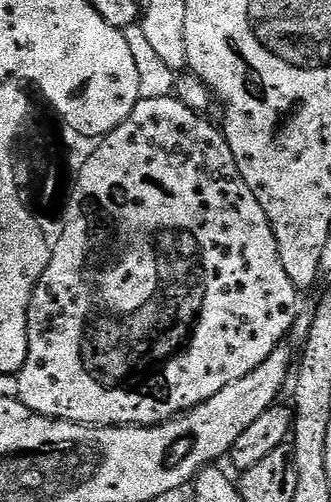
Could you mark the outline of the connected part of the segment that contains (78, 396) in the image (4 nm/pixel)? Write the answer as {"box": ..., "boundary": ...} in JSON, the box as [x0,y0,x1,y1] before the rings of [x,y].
{"box":[16,95,300,427],"boundary":[[[174,95],[139,99],[132,109],[132,113],[128,113],[128,117],[124,122],[116,125],[116,129],[108,132],[106,146],[102,147],[98,154],[94,155],[94,159],[90,163],[86,164],[86,169],[79,180],[77,191],[74,191],[73,202],[70,202],[69,215],[60,220],[58,239],[52,243],[50,260],[40,277],[40,281],[34,286],[34,292],[28,305],[28,357],[16,376],[18,380],[16,398],[25,407],[35,411],[37,415],[47,415],[50,419],[63,419],[69,423],[89,423],[95,427],[121,427],[123,425],[155,427],[158,423],[166,423],[174,416],[181,415],[183,411],[191,411],[196,405],[206,403],[208,397],[216,397],[216,393],[220,393],[220,389],[224,389],[224,385],[230,384],[231,381],[240,381],[240,377],[252,373],[252,369],[259,367],[291,334],[294,319],[297,318],[300,312],[300,306],[298,306],[299,288],[292,285],[288,273],[284,273],[284,265],[280,265],[280,253],[276,245],[276,237],[272,233],[272,225],[268,221],[260,201],[256,201],[256,193],[252,193],[252,189],[248,189],[244,177],[240,177],[236,157],[228,145],[225,134],[219,128],[217,131],[206,118],[207,116],[203,112],[193,111],[191,107],[184,105]]]}

